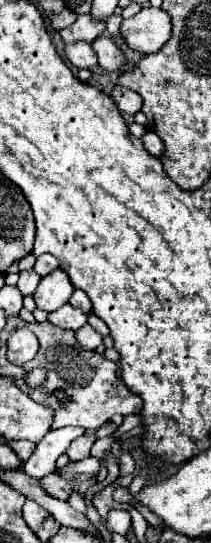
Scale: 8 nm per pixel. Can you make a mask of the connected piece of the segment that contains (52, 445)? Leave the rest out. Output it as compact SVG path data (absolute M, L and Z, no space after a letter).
M59 428L51 430L39 444L36 444L33 458L24 463L25 472L32 478L41 479L56 471L57 458L69 448L69 444L83 436L83 428Z

